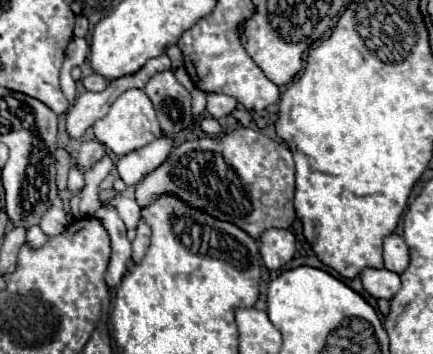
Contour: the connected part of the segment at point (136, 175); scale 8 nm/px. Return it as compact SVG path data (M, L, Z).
M158 138L152 144L130 152L126 156L122 156L116 162L116 170L118 176L128 184L138 184L144 176L148 176L152 170L156 170L170 154L170 148L174 146L174 142L170 138Z

